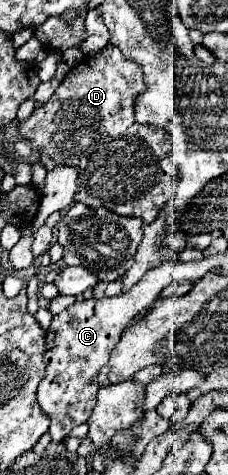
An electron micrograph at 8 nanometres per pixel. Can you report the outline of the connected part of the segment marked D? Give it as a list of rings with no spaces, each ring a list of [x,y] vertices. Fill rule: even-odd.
[[[106,45],[96,55],[74,65],[54,95],[42,103],[42,107],[34,109],[28,119],[18,123],[18,133],[22,139],[30,141],[38,153],[48,155],[58,165],[72,165],[78,171],[76,201],[88,207],[106,207],[124,217],[140,217],[144,223],[150,223],[174,195],[178,171],[174,171],[174,159],[170,159],[166,131],[134,121],[132,105],[138,91],[142,91],[142,71],[138,71],[138,63],[130,63],[116,47]]]

